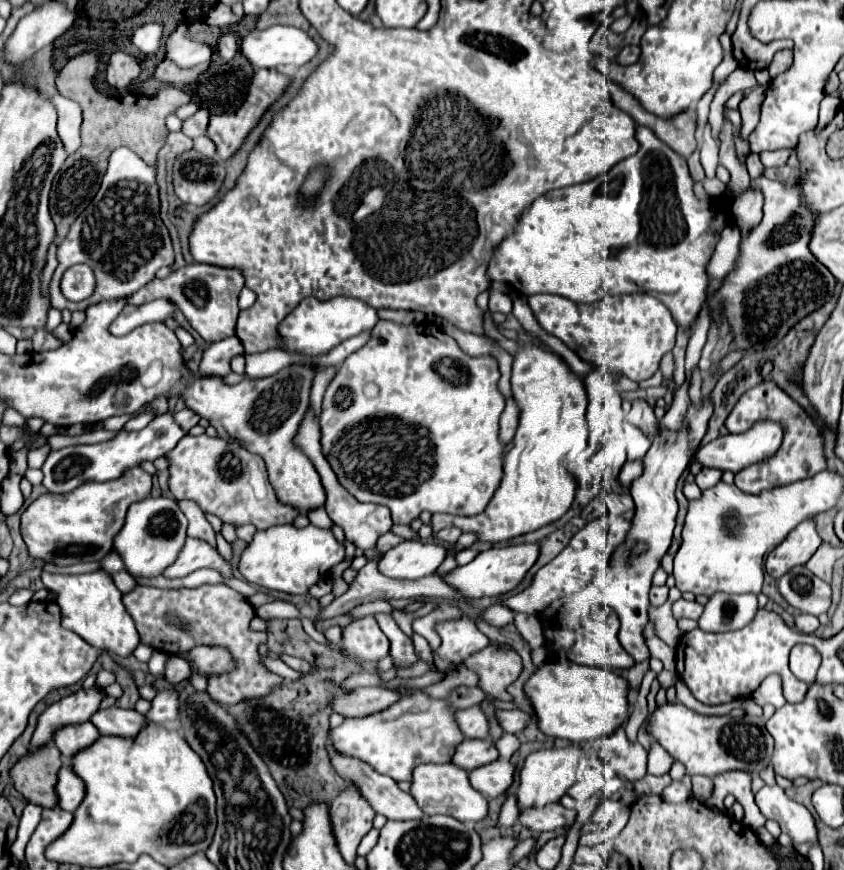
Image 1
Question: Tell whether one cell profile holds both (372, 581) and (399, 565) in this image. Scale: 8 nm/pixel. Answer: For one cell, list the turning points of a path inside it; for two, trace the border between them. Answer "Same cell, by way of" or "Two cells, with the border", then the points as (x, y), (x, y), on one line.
Two cells, with the border (378, 562), (379, 572), (381, 572), (382, 575), (387, 576), (387, 578), (401, 580), (418, 580), (419, 578), (430, 576), (431, 574), (436, 575)

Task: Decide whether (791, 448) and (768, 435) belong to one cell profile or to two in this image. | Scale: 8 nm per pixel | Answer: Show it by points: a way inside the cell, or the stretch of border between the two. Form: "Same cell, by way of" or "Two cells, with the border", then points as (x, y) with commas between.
Two cells, with the border (741, 434), (748, 432), (756, 423), (762, 421), (774, 421), (774, 423), (781, 425), (784, 432), (781, 447), (773, 456), (763, 460), (761, 463)

